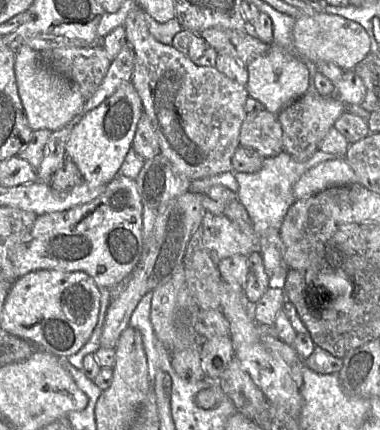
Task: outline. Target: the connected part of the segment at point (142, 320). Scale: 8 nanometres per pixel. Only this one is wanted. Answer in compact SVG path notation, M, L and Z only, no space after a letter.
M153 291L147 292L139 301L133 311L129 326L138 330L142 335L143 346L146 353L148 365L150 368L150 381L152 388L152 374L156 369L157 350L155 346L156 334L151 323L151 303Z

